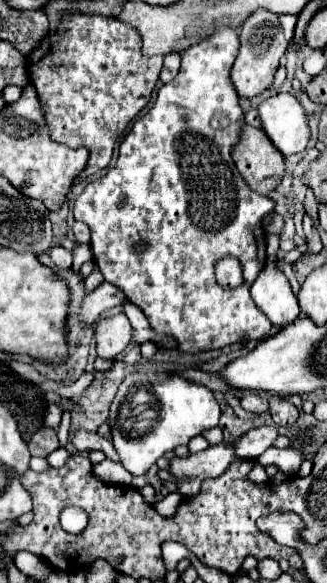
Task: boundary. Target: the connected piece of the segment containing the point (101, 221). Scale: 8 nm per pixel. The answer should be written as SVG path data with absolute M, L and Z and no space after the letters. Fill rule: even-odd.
M217 26L215 32L201 40L199 44L193 44L189 46L187 50L181 52L181 70L177 74L175 80L171 80L169 84L163 84L157 92L157 100L155 100L155 106L143 116L139 118L131 132L123 138L121 142L121 148L119 148L119 160L115 164L115 168L111 168L107 172L107 176L87 184L87 188L77 196L75 200L75 208L73 208L73 216L75 220L81 220L89 226L91 230L91 250L93 250L93 256L95 256L95 264L99 266L101 274L105 276L105 280L109 284L115 284L129 302L133 302L137 308L141 308L141 312L147 316L153 332L157 336L169 336L169 338L175 338L177 342L177 350L183 352L183 354L199 354L199 352L205 352L205 350L217 350L217 348L225 348L225 346L231 346L235 342L243 342L243 340L253 340L253 342L261 342L263 338L269 336L271 332L271 322L265 318L265 314L261 314L261 310L257 310L255 302L251 300L249 296L249 286L251 282L259 276L261 268L265 266L265 230L261 226L263 218L275 208L275 202L263 194L257 194L257 192L251 192L251 188L247 186L247 182L241 178L241 174L237 172L233 160L231 160L231 148L237 144L239 140L239 132L241 132L241 126L243 126L243 110L239 106L239 96L233 88L233 82L231 82L231 66L239 54L239 32L237 28L233 26ZM137 242L145 242L147 244L147 250L143 254L135 254L133 252L133 244ZM217 256L237 256L241 260L241 266L243 266L243 278L247 284L239 286L239 288L233 288L233 290L225 290L221 288L217 282L215 282L215 274L213 274L213 264L217 260Z

